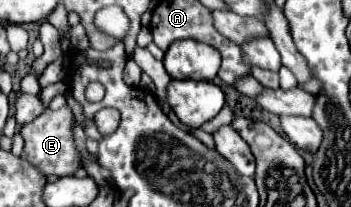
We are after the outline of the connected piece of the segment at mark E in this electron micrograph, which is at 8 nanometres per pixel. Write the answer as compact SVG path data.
M67 105L59 111L51 111L51 109L43 111L37 119L33 119L31 123L21 127L21 137L25 139L21 157L27 159L31 165L35 165L45 175L59 175L59 177L73 175L77 171L77 167L81 167L81 159L79 159L79 151L73 143L71 127L73 127L73 113Z

